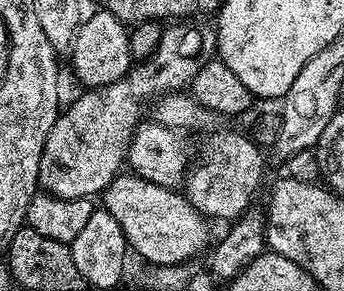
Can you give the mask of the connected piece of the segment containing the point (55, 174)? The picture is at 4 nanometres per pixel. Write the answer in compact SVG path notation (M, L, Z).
M173 23L162 28L159 47L155 47L152 55L146 57L144 61L136 62L129 72L124 73L115 83L86 88L85 94L78 101L70 103L69 110L67 105L64 111L58 112L55 127L51 127L47 135L47 143L43 143L43 155L39 158L37 183L44 192L59 199L80 197L93 199L96 198L96 193L97 196L104 194L106 187L119 176L127 161L129 143L137 126L146 116L147 106L162 94L184 90L192 82L203 63L202 58L197 58L195 54L181 49L185 45L185 33L179 26L180 24Z

